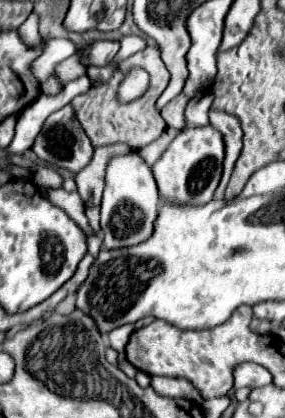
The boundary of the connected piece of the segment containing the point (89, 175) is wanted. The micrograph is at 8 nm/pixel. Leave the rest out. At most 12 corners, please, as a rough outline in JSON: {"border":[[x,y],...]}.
{"border":[[127,144],[95,148],[77,176],[77,192],[93,232],[99,232],[99,204],[105,170],[115,156],[129,154]]}

